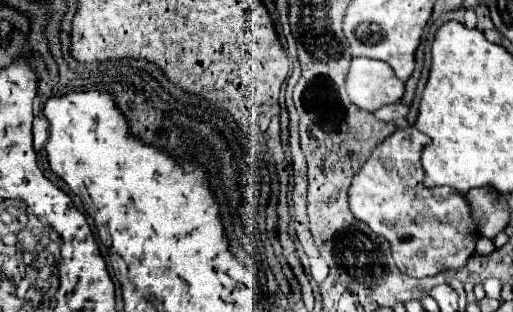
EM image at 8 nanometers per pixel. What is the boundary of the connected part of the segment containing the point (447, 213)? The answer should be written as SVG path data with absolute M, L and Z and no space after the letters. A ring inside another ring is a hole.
M414 127L398 129L372 151L348 189L352 215L388 239L396 267L410 277L430 277L444 269L462 267L480 237L474 231L464 195L450 187L424 187L420 151L426 143L428 137L414 131Z

